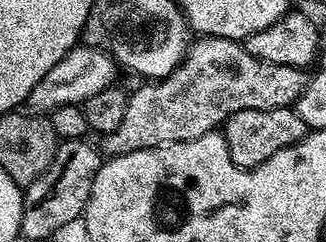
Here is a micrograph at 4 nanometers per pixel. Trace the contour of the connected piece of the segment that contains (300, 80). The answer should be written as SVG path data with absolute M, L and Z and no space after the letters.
M203 36L195 41L188 45L186 54L177 64L177 68L173 68L173 72L158 80L144 81L142 83L144 86L130 91L125 117L121 120L121 124L113 132L102 135L101 150L104 155L128 154L134 150L197 140L222 127L225 119L233 112L268 110L282 106L294 107L295 101L302 96L303 90L307 87L309 74L306 69L285 64L269 64L247 51L242 41L210 36Z

